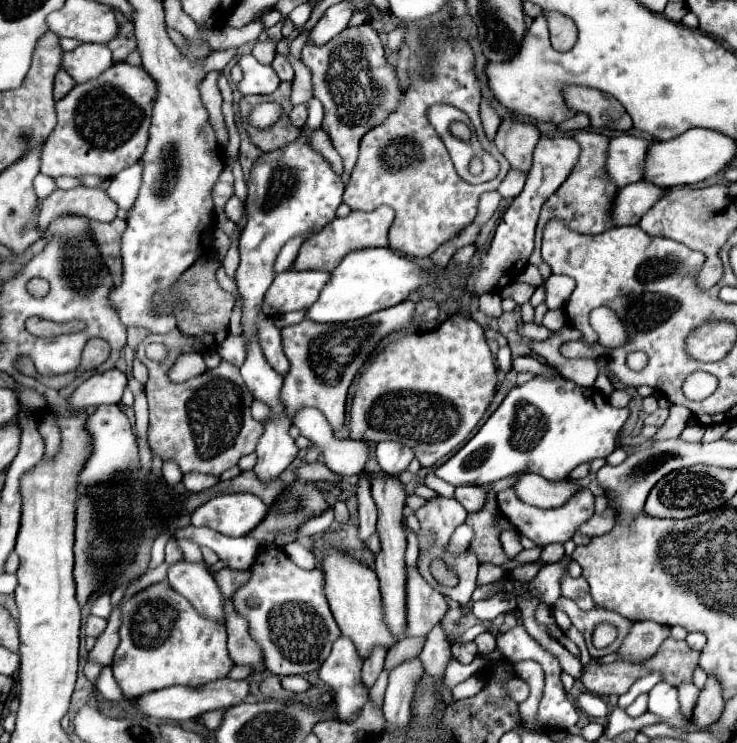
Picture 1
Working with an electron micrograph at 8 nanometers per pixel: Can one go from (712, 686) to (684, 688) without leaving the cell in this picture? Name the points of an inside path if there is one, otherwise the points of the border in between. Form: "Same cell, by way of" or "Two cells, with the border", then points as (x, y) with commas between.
Two cells, with the border (690, 719), (692, 717), (692, 710), (695, 708), (695, 703), (697, 702), (700, 691)

